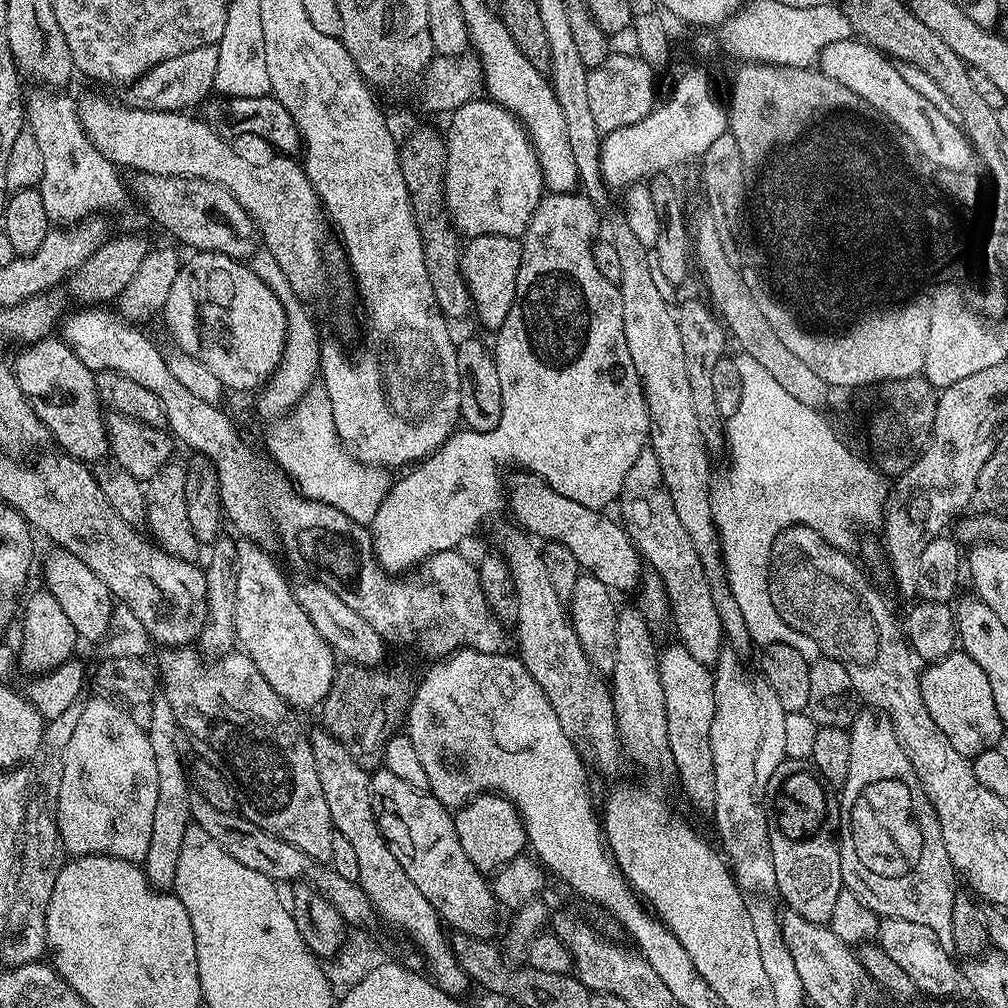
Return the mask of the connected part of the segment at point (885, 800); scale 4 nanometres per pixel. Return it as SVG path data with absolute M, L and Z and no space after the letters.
M872 706L857 711L856 717L852 719L848 737L850 738L850 774L846 774L846 782L838 792L840 802L840 830L838 833L840 842L840 878L843 887L848 888L854 894L858 894L858 898L862 898L862 902L866 902L866 906L870 906L870 910L874 910L877 914L895 914L934 930L938 942L942 942L944 948L951 949L952 927L954 926L954 898L958 895L958 888L956 888L958 873L955 866L950 862L950 854L946 854L946 842L942 838L942 830L938 826L938 818L932 808L932 803L928 801L928 795L922 790L920 779L917 778L910 766L910 758L906 754L906 750L902 750L902 746L898 742L891 720L884 715L883 711Z

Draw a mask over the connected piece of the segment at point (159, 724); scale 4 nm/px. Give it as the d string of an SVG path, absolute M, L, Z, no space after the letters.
M160 694L153 699L148 712L146 731L150 750L154 750L154 762L158 766L158 798L154 801L154 816L150 822L148 853L142 858L142 867L149 884L157 890L168 890L176 882L176 863L182 848L182 838L190 827L190 782L186 768L180 762L180 748L176 745L178 725L174 710L170 710L168 697Z

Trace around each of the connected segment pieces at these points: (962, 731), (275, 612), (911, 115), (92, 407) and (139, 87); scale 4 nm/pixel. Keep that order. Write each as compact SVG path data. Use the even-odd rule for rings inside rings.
M963 650L954 651L924 668L920 673L920 693L926 710L930 710L930 718L934 718L938 730L946 734L946 742L950 742L958 754L971 758L1001 743L1006 725L998 718L990 678L986 678L982 666Z
M247 538L237 539L234 545L237 597L233 622L239 647L285 704L296 710L315 709L326 698L336 677L337 657L318 630L314 630L314 622L298 606L289 581L284 581L275 562L260 549L261 545Z
M849 38L842 42L834 42L834 46L826 46L818 61L819 71L824 72L834 82L840 82L848 90L852 90L865 105L881 114L888 114L890 122L913 140L914 146L925 161L932 163L933 169L945 168L957 174L974 163L971 142L964 132L946 118L928 99L922 98L906 78L902 78L899 67L888 56L873 48L864 40Z
M60 338L38 340L17 352L20 353L10 367L16 375L18 390L46 426L54 444L56 440L55 447L81 462L105 459L109 455L108 436L104 430L106 418L100 396L96 393L96 373L90 371Z
M217 45L198 46L198 50L190 50L178 54L174 58L166 58L166 62L158 62L146 74L123 89L123 103L129 108L142 110L158 110L159 112L184 112L194 104L203 105L214 92L214 74L218 74Z

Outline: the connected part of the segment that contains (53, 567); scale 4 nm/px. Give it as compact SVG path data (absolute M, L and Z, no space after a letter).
M49 547L49 552L44 556L44 584L43 587L62 606L62 614L70 618L70 626L74 626L77 637L81 641L93 640L99 642L108 635L110 614L114 607L114 597L109 592L106 582L86 566L74 554L64 548Z

